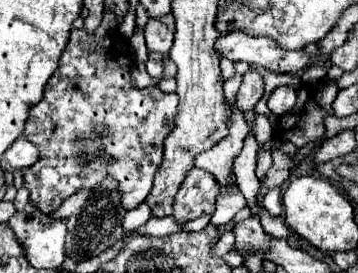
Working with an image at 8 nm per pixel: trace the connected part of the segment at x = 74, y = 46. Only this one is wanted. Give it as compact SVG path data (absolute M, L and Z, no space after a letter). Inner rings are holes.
M100 23L94 33L86 33L84 29L72 29L70 39L62 51L60 65L46 83L42 101L30 107L30 115L24 129L24 135L40 149L40 159L32 167L22 169L24 187L30 191L30 201L34 201L42 211L52 213L68 195L80 189L94 189L106 175L116 177L122 193L126 193L126 199L122 199L124 209L134 209L148 197L154 175L158 173L160 163L164 159L164 139L174 127L178 95L162 93L158 87L134 89L130 85L130 69L132 55L128 41L124 41L116 31L108 29L106 23ZM98 129L104 129L102 153L84 155L80 151L82 141Z

